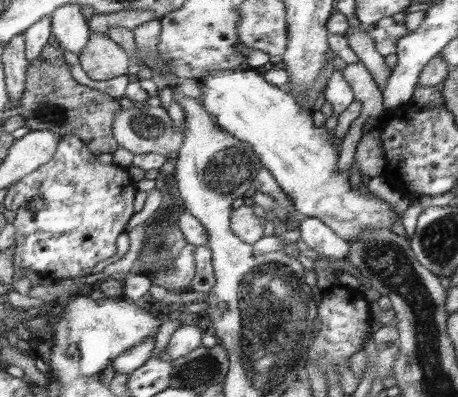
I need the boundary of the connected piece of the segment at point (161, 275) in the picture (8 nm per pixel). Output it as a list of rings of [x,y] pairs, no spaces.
[[[186,244],[172,262],[172,270],[158,270],[154,274],[148,274],[149,278],[156,285],[160,285],[172,293],[186,292],[195,276],[194,248],[196,246],[198,245]]]

